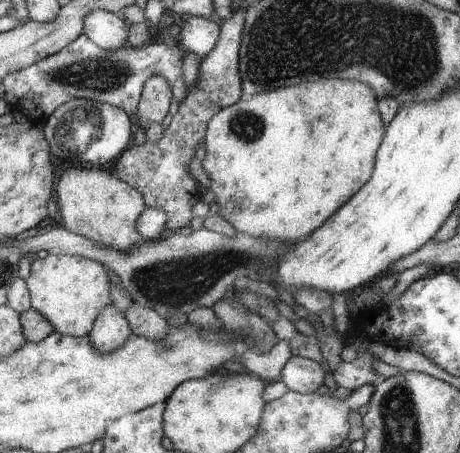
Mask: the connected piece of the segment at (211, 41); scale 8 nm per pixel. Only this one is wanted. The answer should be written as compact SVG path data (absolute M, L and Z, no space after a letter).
M186 16L184 20L180 20L180 34L176 42L186 54L198 54L200 58L204 58L216 48L218 40L220 22L216 18Z

